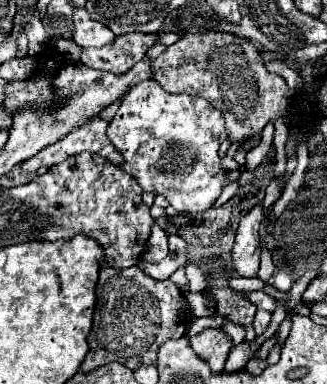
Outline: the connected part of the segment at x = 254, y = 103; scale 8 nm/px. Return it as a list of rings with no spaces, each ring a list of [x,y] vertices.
[[[205,31],[185,35],[151,61],[153,81],[169,93],[185,93],[207,99],[225,117],[231,143],[243,147],[263,133],[263,127],[287,113],[291,91],[283,77],[269,73],[255,45],[239,35]]]

